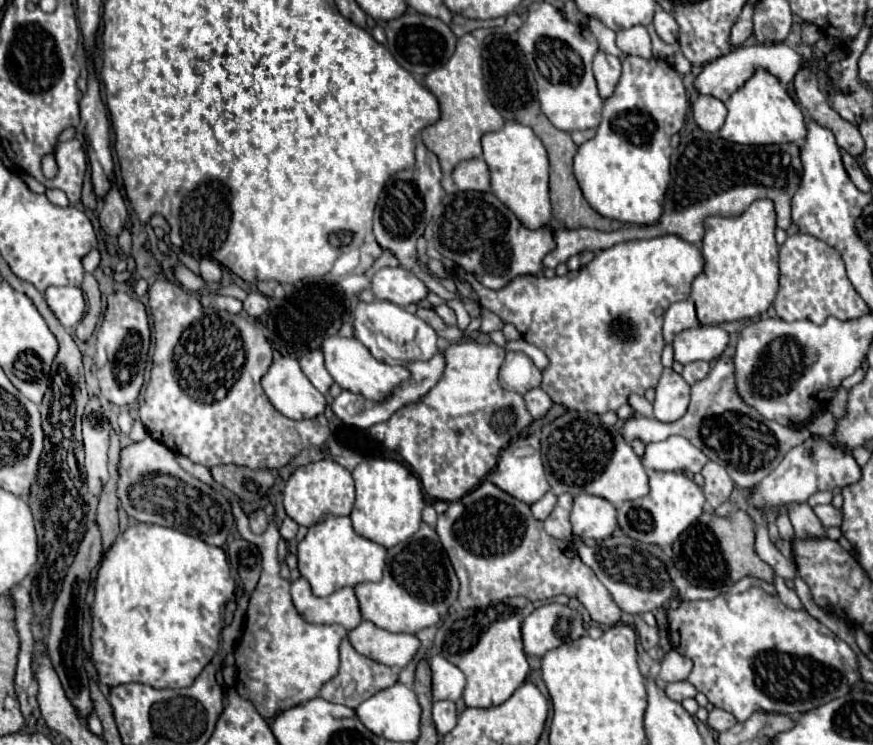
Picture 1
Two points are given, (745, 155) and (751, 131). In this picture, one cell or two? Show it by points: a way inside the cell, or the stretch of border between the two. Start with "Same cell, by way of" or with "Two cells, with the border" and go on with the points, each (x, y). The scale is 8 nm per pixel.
Two cells, with the border (718, 133), (719, 136), (721, 136), (721, 138), (724, 138), (726, 141), (749, 146), (801, 142)

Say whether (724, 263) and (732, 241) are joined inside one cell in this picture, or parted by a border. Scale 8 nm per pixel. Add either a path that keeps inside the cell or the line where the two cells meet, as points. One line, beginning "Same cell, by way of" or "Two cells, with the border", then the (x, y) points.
Same cell, by way of (728, 252)

